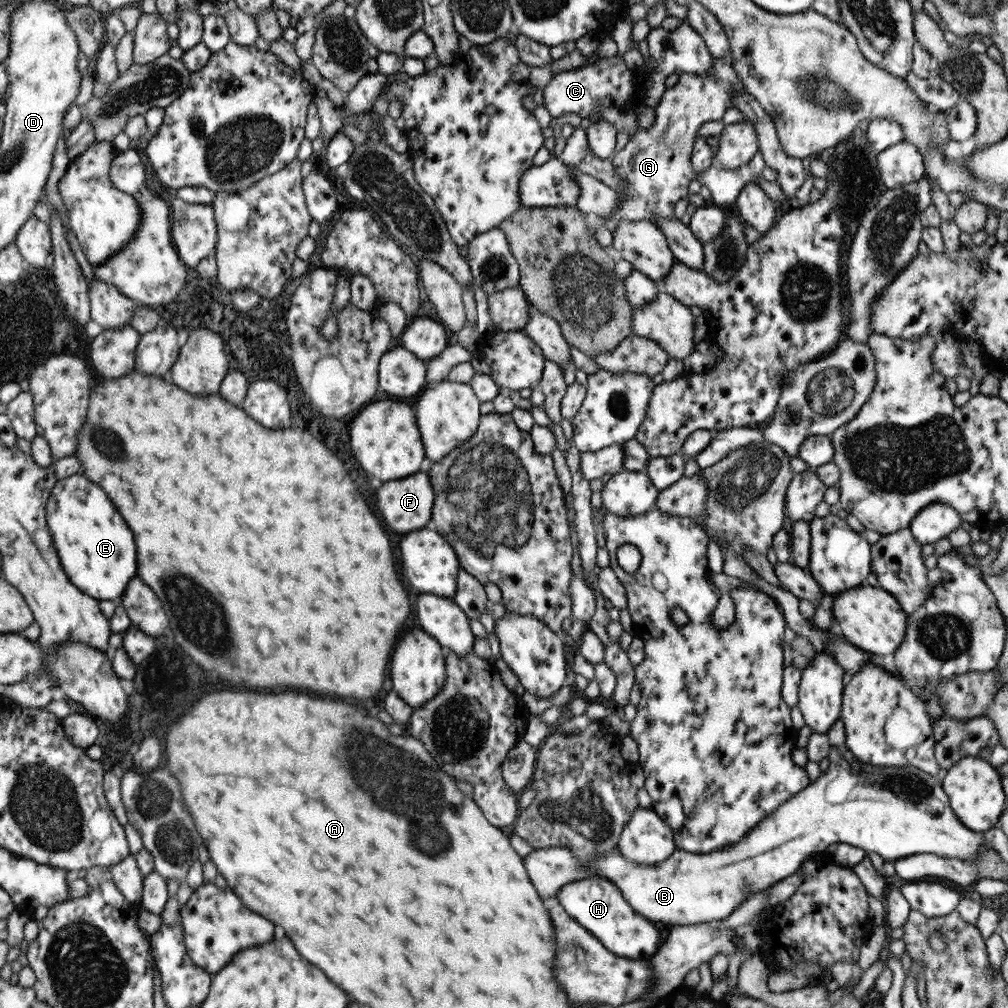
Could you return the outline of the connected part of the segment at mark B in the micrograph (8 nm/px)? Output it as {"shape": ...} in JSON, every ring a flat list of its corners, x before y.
{"shape":[[836,748,828,752,829,764,815,781,805,786,795,796,776,806,772,813,763,817,735,845,712,850,707,854,686,853,675,849,664,862,657,865,635,865,625,860,617,848,598,852,592,860,578,860,566,848,533,849,524,858,525,872,541,900,556,898,557,891,567,883,587,877,601,877,612,882,641,917,667,930,673,925,685,926,707,923,725,918,733,908,743,904,754,892,759,892,787,878,808,856,824,854,826,846,834,842,844,842,864,850,865,854,875,852,890,864,893,859,912,854,934,854,943,858,968,860,974,858,978,850,988,848,983,841,983,833,970,831,957,820,943,792,942,785,935,778,914,766,871,767,867,772,849,768]]}

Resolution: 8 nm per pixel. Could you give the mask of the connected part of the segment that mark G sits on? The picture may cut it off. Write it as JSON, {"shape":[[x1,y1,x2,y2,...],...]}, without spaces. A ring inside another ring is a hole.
{"shape":[[725,55,721,58,713,58,710,64,710,69,706,72,706,75,681,73,678,76,677,81,673,86,664,89,662,97,652,105,654,120,649,128,636,130,635,134,629,138,625,147,615,156,610,159,613,172,616,177,621,178,621,182,625,184,626,190,617,192,620,198,620,206,618,210,614,212,609,218,605,219,605,226,609,231,613,232,616,229,619,221,642,221,660,219,661,217,673,218,673,205,680,198,684,198,687,194,687,186,692,180,697,180,702,186,705,186,711,193,711,199,717,206,722,206,734,202,734,198,743,187,757,184,757,179,761,178,761,171,764,167,763,158,761,152,757,152,749,162,738,166,735,169,721,169,719,162,715,160,715,157,711,158,711,166,703,171,703,173,693,173,693,167,689,162,691,152,693,152,693,142,695,142,695,135,697,129,709,121,721,120,726,110,733,108,730,94,734,90,744,90,741,79,735,74,732,67,732,60,730,55]]}

